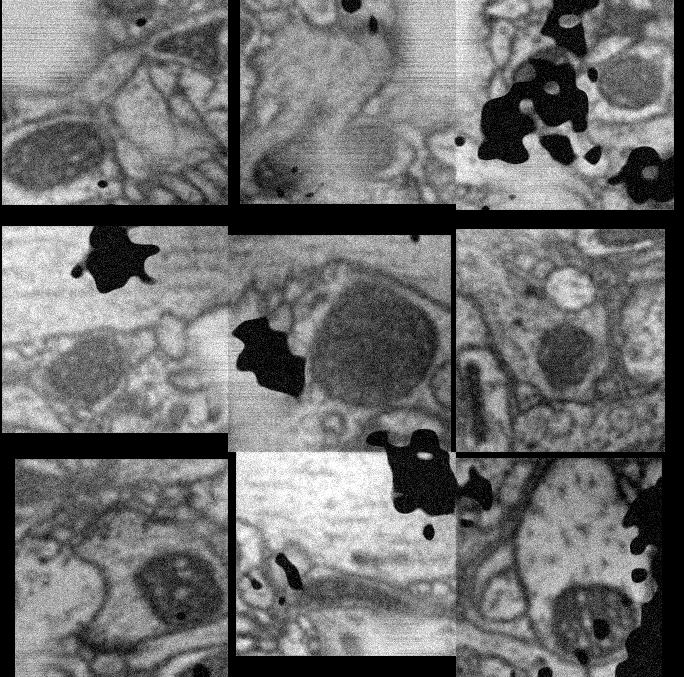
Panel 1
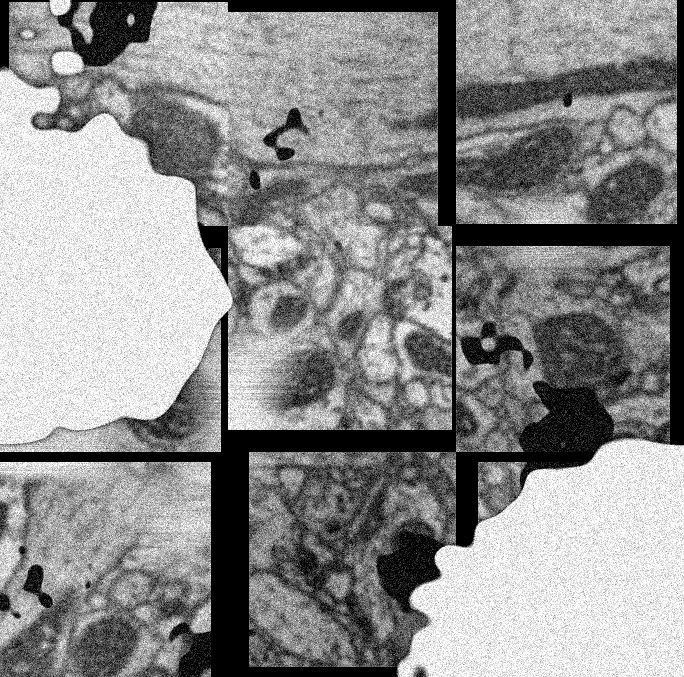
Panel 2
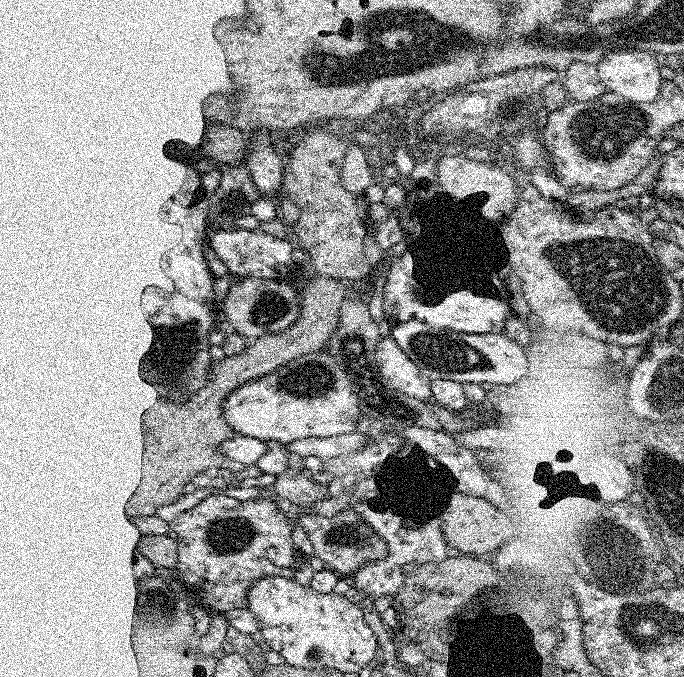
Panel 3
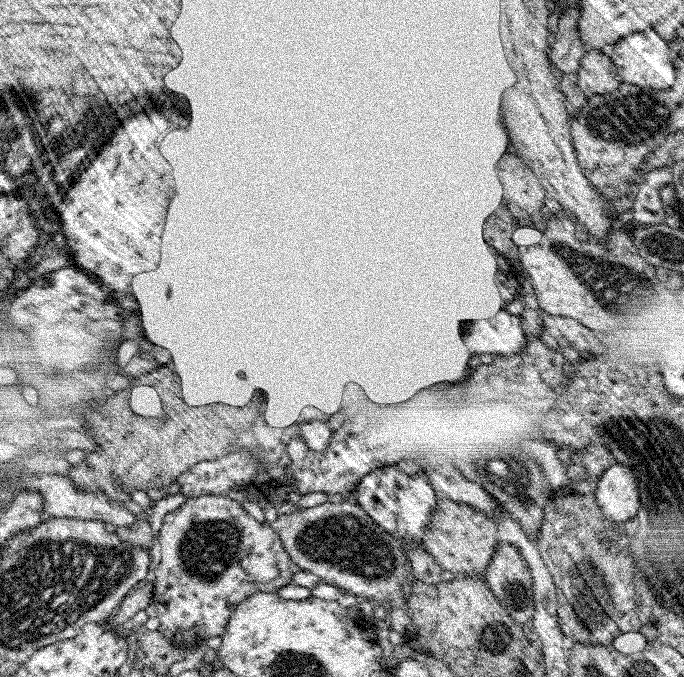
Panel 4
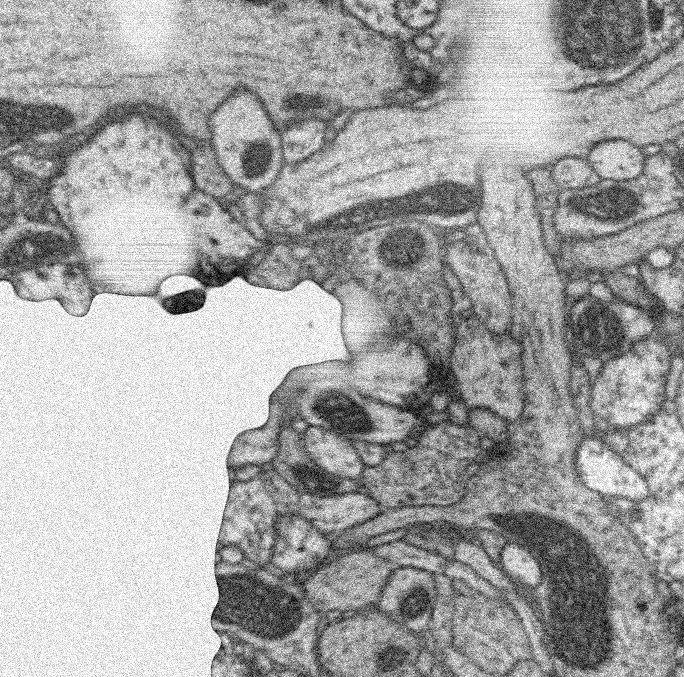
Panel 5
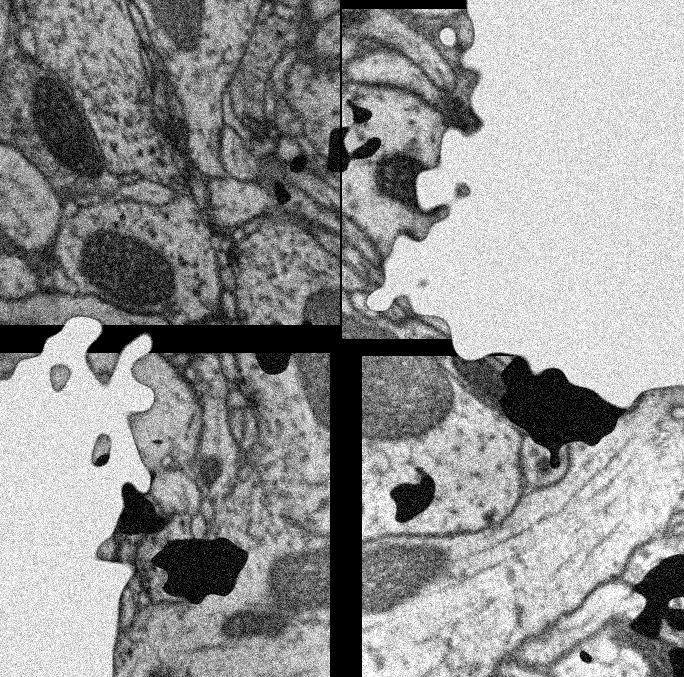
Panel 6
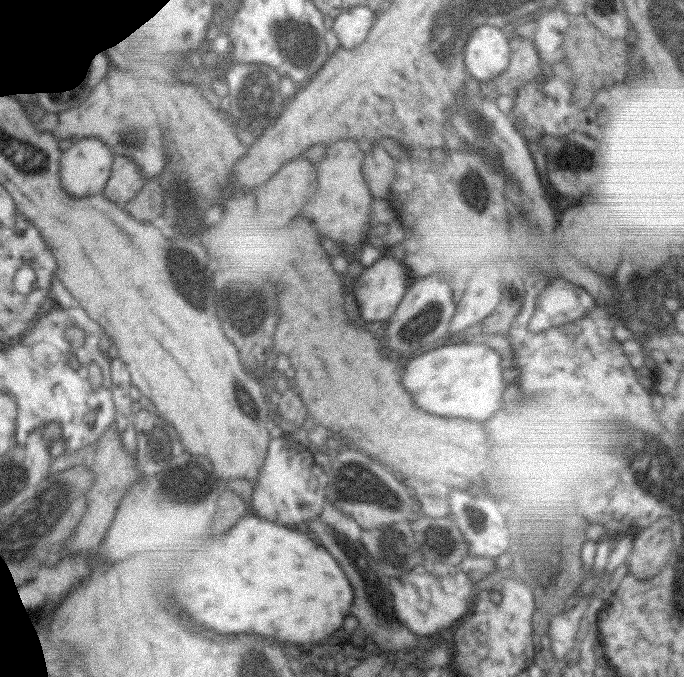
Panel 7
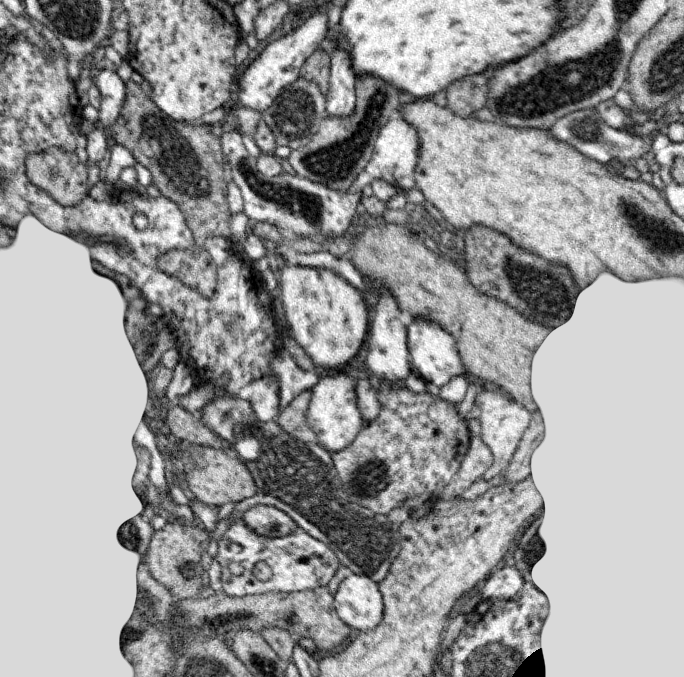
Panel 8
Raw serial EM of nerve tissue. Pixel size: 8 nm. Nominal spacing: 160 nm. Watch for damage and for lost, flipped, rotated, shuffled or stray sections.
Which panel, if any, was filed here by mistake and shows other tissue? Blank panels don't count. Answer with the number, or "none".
6

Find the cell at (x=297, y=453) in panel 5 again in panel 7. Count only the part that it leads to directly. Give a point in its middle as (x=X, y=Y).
(x=514, y=290)

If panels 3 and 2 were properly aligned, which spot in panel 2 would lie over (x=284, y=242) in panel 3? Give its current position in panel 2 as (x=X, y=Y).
(x=301, y=240)

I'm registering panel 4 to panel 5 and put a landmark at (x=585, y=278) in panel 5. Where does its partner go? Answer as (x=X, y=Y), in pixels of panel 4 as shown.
(x=631, y=199)

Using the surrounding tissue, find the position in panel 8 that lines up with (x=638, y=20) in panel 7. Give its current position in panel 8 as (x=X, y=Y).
(x=232, y=660)

